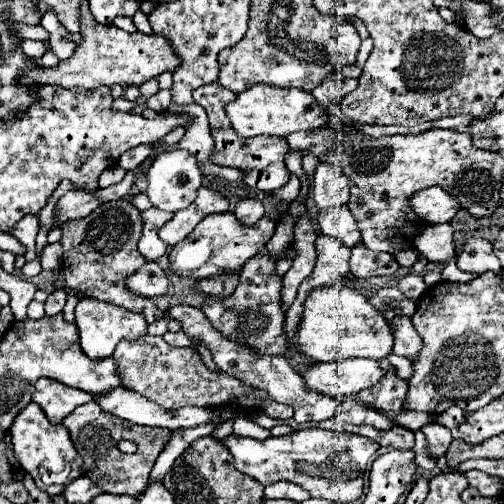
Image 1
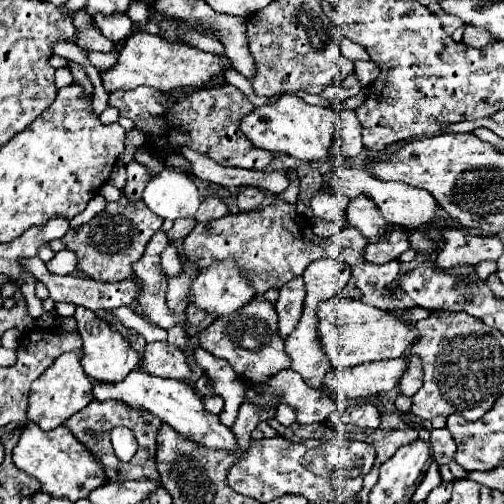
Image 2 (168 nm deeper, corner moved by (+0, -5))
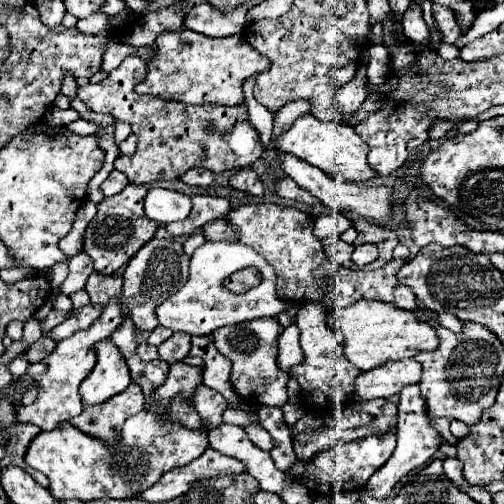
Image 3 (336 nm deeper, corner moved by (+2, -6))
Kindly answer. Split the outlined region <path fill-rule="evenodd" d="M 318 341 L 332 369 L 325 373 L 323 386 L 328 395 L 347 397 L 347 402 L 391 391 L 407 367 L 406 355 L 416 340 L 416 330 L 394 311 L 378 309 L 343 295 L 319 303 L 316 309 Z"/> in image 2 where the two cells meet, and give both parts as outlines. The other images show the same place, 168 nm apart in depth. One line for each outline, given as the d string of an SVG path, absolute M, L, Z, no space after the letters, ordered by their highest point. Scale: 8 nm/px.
M343 295L319 303L316 324L320 348L335 369L398 359L409 353L410 346L416 340L416 330L406 325L394 311L378 309Z
M406 356L398 359L362 363L355 367L335 369L325 373L323 386L328 395L347 397L347 402L365 399L391 391L401 379L407 367Z

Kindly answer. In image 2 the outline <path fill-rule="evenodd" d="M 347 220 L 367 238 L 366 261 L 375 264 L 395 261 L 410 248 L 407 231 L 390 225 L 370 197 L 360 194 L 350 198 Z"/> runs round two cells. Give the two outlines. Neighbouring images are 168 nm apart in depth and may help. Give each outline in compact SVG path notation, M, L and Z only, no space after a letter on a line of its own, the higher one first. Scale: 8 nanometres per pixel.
M360 194L358 197L350 198L347 208L348 224L359 229L368 243L374 244L387 236L390 224L380 213L375 202Z
M391 225L385 238L378 243L367 244L365 258L375 264L387 263L398 260L409 248L407 231L398 225Z

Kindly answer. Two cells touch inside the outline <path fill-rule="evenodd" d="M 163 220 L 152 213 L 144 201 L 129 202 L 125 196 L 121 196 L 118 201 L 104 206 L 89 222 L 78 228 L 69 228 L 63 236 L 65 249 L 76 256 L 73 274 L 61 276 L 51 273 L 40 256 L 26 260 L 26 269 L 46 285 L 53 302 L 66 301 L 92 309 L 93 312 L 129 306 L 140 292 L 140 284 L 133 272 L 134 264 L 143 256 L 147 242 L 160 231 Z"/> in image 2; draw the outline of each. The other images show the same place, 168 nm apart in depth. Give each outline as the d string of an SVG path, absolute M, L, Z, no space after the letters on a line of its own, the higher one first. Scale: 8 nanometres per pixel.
M125 196L93 216L78 228L69 228L62 238L65 249L76 256L75 272L103 283L116 283L135 278L134 264L145 252L147 242L159 232L163 225L161 217L152 213L144 201L129 202Z
M40 256L34 257L32 260L26 260L25 266L38 281L46 285L47 289L49 289L49 298L53 302L66 301L66 303L74 303L76 306L92 309L93 312L98 311L98 309L113 310L124 305L129 306L137 299L140 292L140 284L135 278L116 283L103 283L76 272L63 276L55 275L47 269Z

